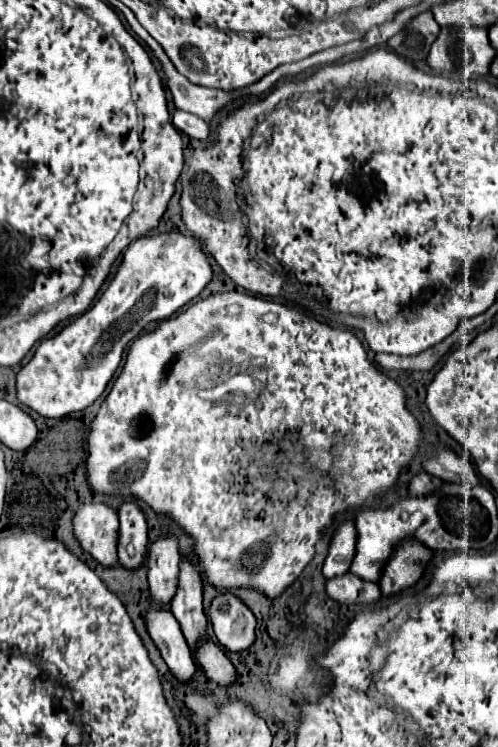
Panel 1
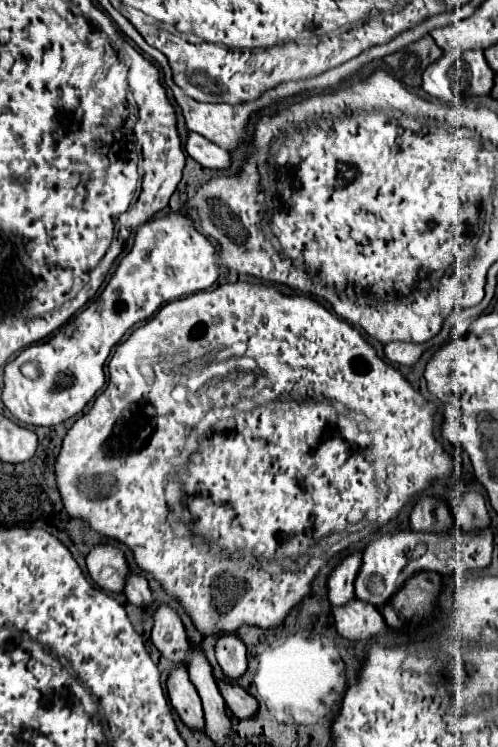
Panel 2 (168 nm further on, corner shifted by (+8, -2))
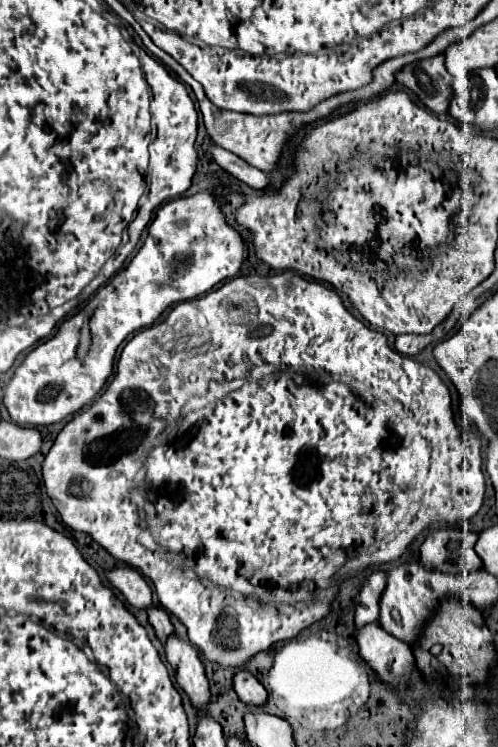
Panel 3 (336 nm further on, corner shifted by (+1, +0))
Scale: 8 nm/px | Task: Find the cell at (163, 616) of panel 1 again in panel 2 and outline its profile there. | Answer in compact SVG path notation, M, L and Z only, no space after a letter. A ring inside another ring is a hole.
M178 667L170 673L168 679L168 695L174 711L178 717L192 727L192 731L204 731L204 713L202 713L202 703L198 697L196 687L192 685L188 671Z

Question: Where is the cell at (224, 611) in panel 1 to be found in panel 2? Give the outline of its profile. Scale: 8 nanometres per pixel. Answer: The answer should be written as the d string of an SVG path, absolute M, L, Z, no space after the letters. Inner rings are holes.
M224 635L216 641L216 659L224 671L224 677L230 681L238 681L246 669L246 647L236 635Z

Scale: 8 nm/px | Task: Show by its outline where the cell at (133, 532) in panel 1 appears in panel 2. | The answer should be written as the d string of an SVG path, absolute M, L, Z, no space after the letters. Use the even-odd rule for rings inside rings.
M130 573L128 583L126 583L126 589L124 589L124 595L136 607L148 607L148 605L154 603L152 593L150 593L150 587L148 587L148 581L142 575Z

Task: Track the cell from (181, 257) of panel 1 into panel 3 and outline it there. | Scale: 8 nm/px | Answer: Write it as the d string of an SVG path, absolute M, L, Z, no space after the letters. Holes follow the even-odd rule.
M209 191L197 193L193 197L179 197L161 205L153 223L149 225L143 247L129 261L129 265L117 271L79 313L69 317L53 335L53 339L37 345L31 353L27 353L23 363L15 369L15 375L5 387L3 397L11 419L19 425L51 425L73 413L79 413L79 409L89 405L107 383L107 377L113 373L115 351L127 339L127 335L143 327L151 327L167 307L179 301L195 299L211 291L223 279L233 277L241 269L245 251L247 249L241 235L225 223L219 211L219 203Z

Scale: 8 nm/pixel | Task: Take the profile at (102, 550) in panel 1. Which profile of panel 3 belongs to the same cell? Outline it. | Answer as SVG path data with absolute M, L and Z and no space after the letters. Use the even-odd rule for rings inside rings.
M125 565L125 567L111 569L105 573L105 577L115 589L119 589L125 595L129 605L137 609L147 609L147 605L151 605L151 589L143 579L143 575L133 567Z

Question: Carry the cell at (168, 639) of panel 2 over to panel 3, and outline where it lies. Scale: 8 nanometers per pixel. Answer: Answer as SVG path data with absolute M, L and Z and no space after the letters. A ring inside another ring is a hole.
M173 633L165 641L165 655L171 667L175 667L179 687L189 695L195 707L203 707L209 701L211 693L203 671L203 663L199 659L199 651L191 643L183 641L179 635Z

